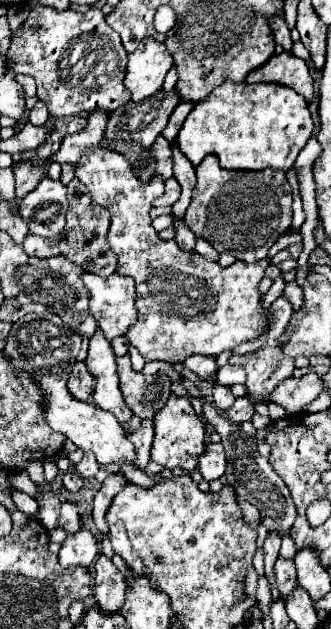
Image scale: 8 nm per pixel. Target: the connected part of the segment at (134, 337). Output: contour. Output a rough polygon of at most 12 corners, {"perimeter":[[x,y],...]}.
{"perimeter":[[116,151],[76,177],[110,213],[118,275],[136,281],[126,339],[144,359],[220,355],[256,339],[268,259],[220,267],[162,241]]}

